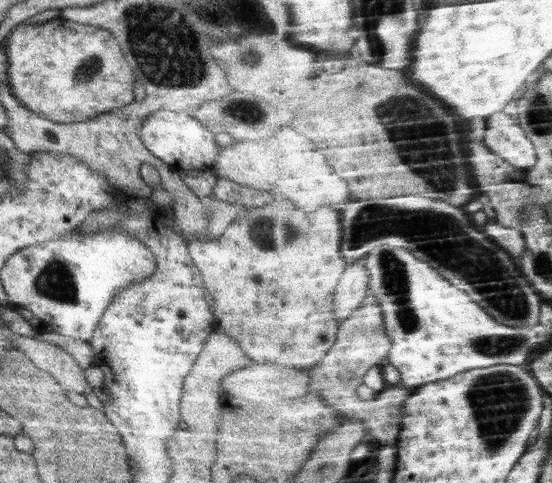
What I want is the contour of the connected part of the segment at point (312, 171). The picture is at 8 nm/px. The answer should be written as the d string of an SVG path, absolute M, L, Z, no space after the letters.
M280 129L278 135L272 135L270 139L258 141L256 147L252 141L234 143L220 151L213 165L208 169L217 178L228 177L245 187L256 187L261 191L270 191L278 197L288 197L306 211L320 209L320 205L334 205L334 203L346 203L350 197L350 183L342 179L340 175L330 175L334 171L330 165L326 167L326 159L320 157L320 153L314 153L314 147L308 147L304 141L304 135L298 135L296 129Z

